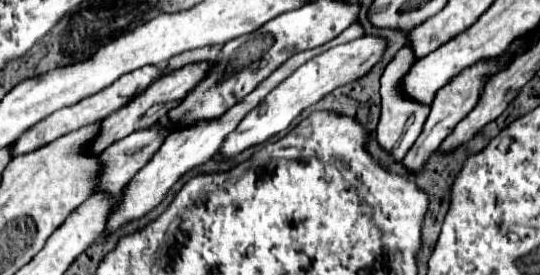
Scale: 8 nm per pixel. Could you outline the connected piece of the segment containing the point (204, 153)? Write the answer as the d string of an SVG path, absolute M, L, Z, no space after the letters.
M359 22L351 24L351 26L349 26L347 30L343 30L337 38L333 38L333 40L329 40L329 42L317 46L317 48L303 50L303 52L293 54L289 60L285 60L285 64L281 64L281 66L279 66L277 70L273 70L263 82L259 82L257 88L245 96L245 100L239 100L235 106L231 106L231 108L229 108L225 114L221 114L219 118L213 118L213 120L197 120L197 122L193 122L193 124L189 124L189 126L185 126L185 128L173 132L173 134L165 140L165 144L159 148L159 152L155 152L155 156L149 160L149 164L145 164L145 166L137 172L137 176L133 176L133 180L131 180L131 184L127 186L127 190L125 190L125 194L123 194L119 206L115 208L115 212L113 212L113 214L109 216L109 220L107 220L107 230L105 230L105 234L115 232L115 230L121 228L125 222L131 222L131 220L135 220L135 218L141 218L143 214L147 214L149 210L153 210L153 208L165 198L165 194L169 192L169 188L171 188L185 172L189 172L189 170L195 168L195 166L201 166L201 164L207 162L213 154L217 154L219 148L221 148L221 144L225 142L225 138L239 126L239 122L247 116L247 112L253 110L253 108L269 94L269 90L273 90L281 80L285 80L287 76L291 76L301 64L305 64L309 58L313 58L313 56L317 56L317 54L321 54L321 52L325 52L325 50L329 50L329 48L333 48L333 46L337 46L337 44L345 44L345 42L349 42L349 40L353 40L353 38L361 38L361 36L363 36L363 26L361 26Z

